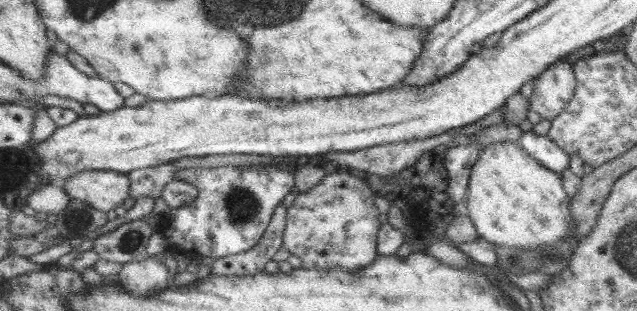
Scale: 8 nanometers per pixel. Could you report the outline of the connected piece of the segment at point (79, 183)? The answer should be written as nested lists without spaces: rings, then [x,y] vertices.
[[[89,169],[69,177],[62,187],[71,198],[112,215],[113,209],[130,196],[131,179],[112,170]]]

